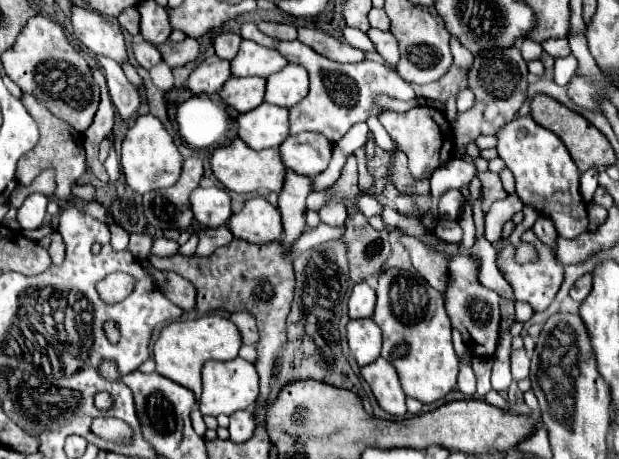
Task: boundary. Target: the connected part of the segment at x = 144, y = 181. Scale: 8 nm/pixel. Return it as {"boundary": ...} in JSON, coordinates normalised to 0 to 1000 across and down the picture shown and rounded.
{"boundary":[[[236,248],[236,253],[223,253],[216,275],[207,279],[194,322],[194,357],[197,357],[197,379],[204,388],[204,401],[220,423],[236,423],[246,414],[271,410],[288,392],[294,366],[294,340],[284,327],[262,266],[246,248]]]}

